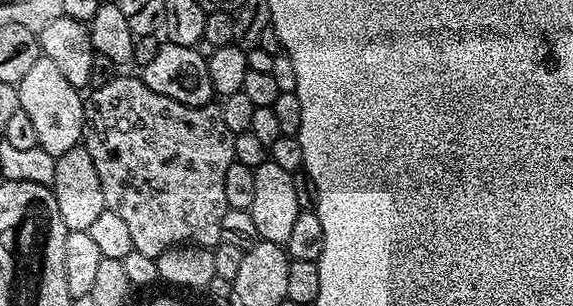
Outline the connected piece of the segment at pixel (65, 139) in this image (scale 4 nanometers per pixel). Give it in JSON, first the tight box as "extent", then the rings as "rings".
{"extent":[16,57,84,156],"rings":[[[39,57],[36,65],[24,73],[24,77],[16,84],[20,93],[21,111],[28,113],[36,132],[37,147],[52,156],[68,153],[68,149],[79,146],[82,142],[82,122],[84,121],[84,95],[79,88],[74,87],[65,79],[64,72],[52,61]]]}

